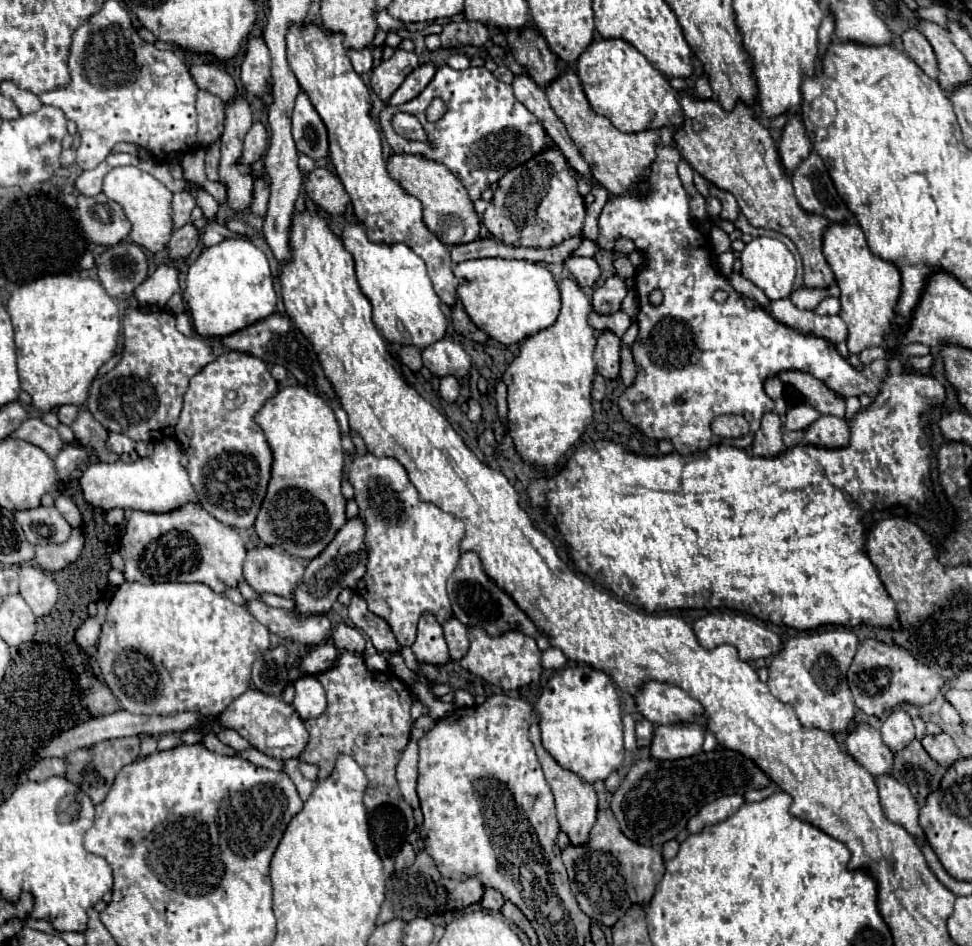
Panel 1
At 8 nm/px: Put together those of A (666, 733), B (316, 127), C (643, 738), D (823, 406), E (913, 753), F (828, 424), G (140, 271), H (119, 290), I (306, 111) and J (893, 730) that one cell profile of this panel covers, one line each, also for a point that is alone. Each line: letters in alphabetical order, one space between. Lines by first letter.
A
B I
C
D
E
F
G H
J

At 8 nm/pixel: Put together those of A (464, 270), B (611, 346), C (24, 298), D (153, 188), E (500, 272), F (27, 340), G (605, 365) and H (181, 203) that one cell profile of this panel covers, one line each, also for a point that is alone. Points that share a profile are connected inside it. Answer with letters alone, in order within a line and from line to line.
A E
B G
C F
D
H

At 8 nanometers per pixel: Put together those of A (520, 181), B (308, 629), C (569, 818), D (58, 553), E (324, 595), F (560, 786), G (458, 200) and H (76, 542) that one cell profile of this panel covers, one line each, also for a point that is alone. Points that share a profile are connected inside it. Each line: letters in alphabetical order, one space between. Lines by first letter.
A
B
C F
D H
E
G

